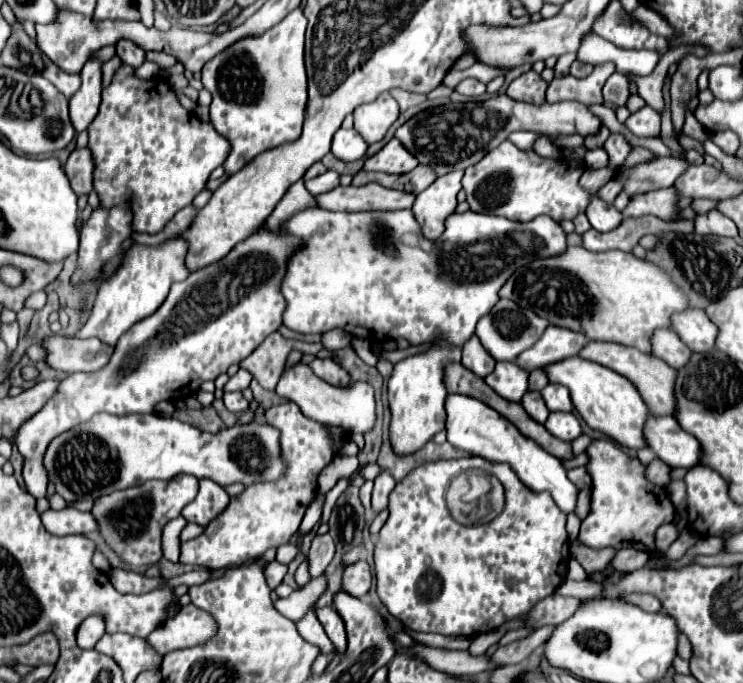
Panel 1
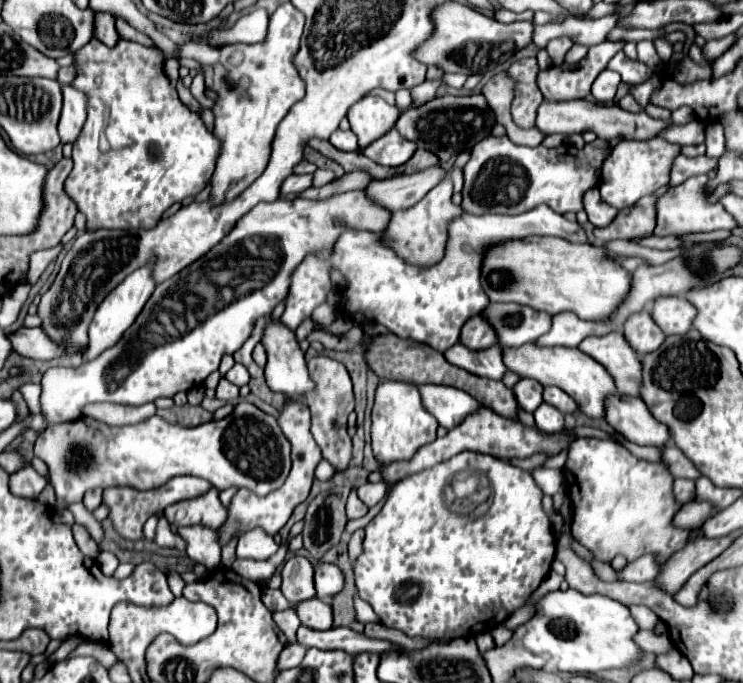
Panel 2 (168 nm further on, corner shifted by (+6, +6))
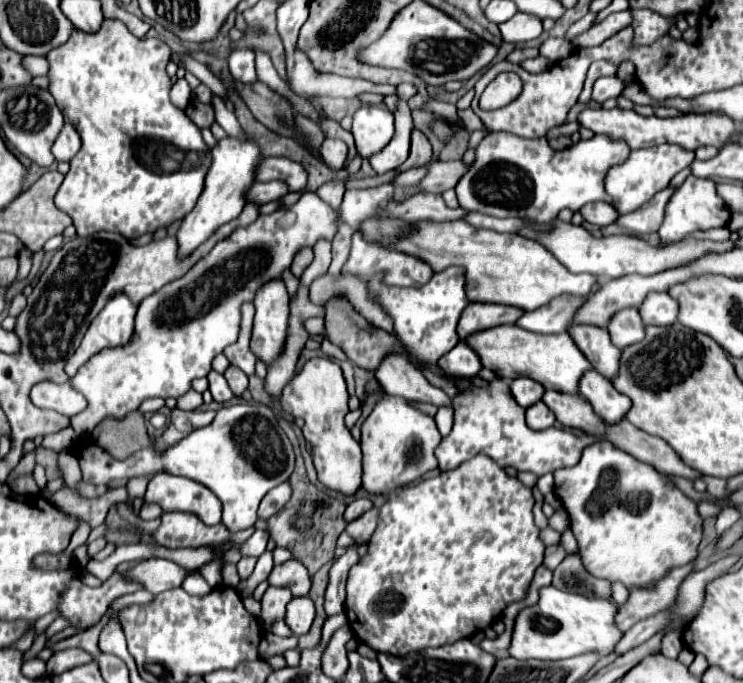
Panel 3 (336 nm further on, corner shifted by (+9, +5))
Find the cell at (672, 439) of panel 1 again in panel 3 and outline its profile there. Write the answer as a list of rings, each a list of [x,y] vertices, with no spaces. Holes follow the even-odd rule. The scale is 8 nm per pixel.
[[[595,370],[585,372],[585,376],[579,382],[579,392],[589,400],[595,414],[603,418],[605,424],[623,422],[631,408],[631,400],[619,394],[615,386]]]

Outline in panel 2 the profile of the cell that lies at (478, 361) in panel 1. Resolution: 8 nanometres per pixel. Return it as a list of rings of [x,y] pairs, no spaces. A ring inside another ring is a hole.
[[[480,313],[466,321],[466,325],[462,327],[460,343],[466,343],[466,347],[470,349],[486,349],[490,345],[496,345],[496,333],[486,317]]]

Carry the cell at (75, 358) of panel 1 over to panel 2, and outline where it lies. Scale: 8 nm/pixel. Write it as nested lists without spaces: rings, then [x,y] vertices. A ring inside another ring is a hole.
[[[20,327],[18,331],[8,333],[8,339],[12,343],[12,351],[28,359],[52,361],[64,355],[62,345],[54,345],[54,341],[50,341],[50,337],[46,337],[46,333],[42,333],[40,327]]]

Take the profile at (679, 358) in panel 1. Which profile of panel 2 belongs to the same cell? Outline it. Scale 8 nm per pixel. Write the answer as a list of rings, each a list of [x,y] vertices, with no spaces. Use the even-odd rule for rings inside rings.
[[[648,311],[632,313],[626,319],[624,337],[626,337],[628,345],[632,345],[632,349],[638,351],[640,355],[658,349],[658,345],[662,345],[662,341],[664,341],[662,329],[658,329],[658,325],[654,323],[654,319],[650,317]]]

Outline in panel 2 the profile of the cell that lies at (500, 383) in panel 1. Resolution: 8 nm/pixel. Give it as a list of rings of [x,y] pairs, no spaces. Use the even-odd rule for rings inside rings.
[[[456,343],[454,347],[450,347],[444,353],[444,357],[452,365],[466,369],[466,371],[478,375],[478,377],[488,377],[488,379],[500,381],[502,375],[506,373],[506,367],[502,363],[502,351],[500,351],[498,345],[492,345],[490,349],[474,351],[474,349],[468,349],[462,343]]]

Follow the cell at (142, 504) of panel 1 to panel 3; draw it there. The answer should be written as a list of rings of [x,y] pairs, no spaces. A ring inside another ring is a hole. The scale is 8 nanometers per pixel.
[[[159,474],[151,478],[143,502],[155,502],[165,512],[193,512],[207,524],[221,522],[219,498],[207,486],[189,478],[169,474]]]

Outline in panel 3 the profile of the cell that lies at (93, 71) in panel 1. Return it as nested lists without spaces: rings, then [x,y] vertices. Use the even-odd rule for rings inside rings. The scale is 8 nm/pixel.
[[[65,122],[65,126],[61,128],[61,132],[59,132],[59,136],[57,136],[55,144],[53,144],[55,160],[57,162],[61,162],[61,160],[69,162],[79,152],[79,148],[81,148],[81,138],[79,138],[77,130],[71,124]]]

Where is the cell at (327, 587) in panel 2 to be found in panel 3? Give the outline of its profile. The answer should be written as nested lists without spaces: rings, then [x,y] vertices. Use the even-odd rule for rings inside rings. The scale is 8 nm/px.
[[[287,560],[273,568],[269,576],[269,584],[287,586],[295,596],[307,596],[311,592],[313,580],[309,578],[309,572],[301,562]]]

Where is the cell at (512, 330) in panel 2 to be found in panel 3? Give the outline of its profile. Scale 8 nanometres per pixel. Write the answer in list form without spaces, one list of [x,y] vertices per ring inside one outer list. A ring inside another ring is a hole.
[[[561,296],[551,300],[547,306],[525,312],[515,324],[523,330],[535,332],[535,334],[557,334],[563,332],[567,322],[573,318],[575,310],[581,306],[581,298],[571,298],[571,296]]]

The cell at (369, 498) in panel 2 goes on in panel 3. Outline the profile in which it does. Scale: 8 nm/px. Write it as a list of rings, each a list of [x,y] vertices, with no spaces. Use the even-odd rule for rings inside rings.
[[[355,498],[353,502],[349,502],[347,510],[345,510],[345,520],[351,522],[355,520],[357,516],[361,516],[363,512],[367,512],[369,508],[373,508],[373,502],[369,498]]]

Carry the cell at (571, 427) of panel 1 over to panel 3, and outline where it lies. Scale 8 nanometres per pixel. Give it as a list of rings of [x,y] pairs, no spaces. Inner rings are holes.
[[[537,402],[535,406],[527,408],[527,426],[531,426],[531,430],[545,430],[551,428],[553,424],[555,414],[543,402]]]

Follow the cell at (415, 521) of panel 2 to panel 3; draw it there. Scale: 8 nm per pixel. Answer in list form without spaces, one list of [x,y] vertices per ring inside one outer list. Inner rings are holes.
[[[479,454],[467,462],[463,462],[461,466],[457,466],[455,470],[447,470],[441,472],[435,478],[423,480],[415,486],[407,486],[401,492],[393,494],[381,508],[379,508],[379,524],[375,528],[375,532],[371,534],[369,542],[367,542],[367,554],[359,558],[359,562],[351,568],[349,572],[349,580],[347,580],[347,602],[345,602],[345,614],[349,618],[349,626],[355,632],[355,636],[365,642],[367,646],[371,646],[377,652],[389,652],[389,654],[397,654],[397,656],[405,656],[407,652],[417,652],[423,648],[437,648],[437,646],[445,646],[445,644],[453,644],[461,638],[469,638],[479,630],[485,630],[493,624],[495,618],[501,616],[503,608],[511,602],[519,602],[527,596],[529,584],[533,580],[535,570],[541,566],[543,562],[543,552],[545,552],[545,544],[539,538],[539,528],[533,522],[533,492],[531,488],[527,488],[521,480],[507,476],[505,470],[501,466],[495,464],[495,460]]]

